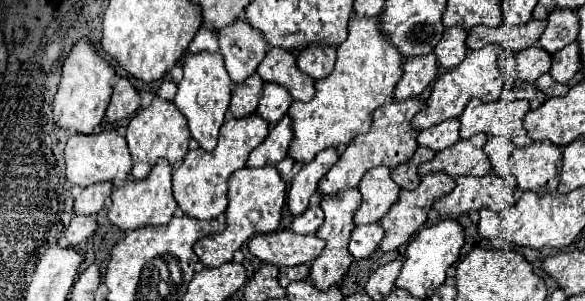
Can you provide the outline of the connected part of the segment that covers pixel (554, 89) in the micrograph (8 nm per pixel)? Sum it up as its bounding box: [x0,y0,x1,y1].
[535,73,569,99]

